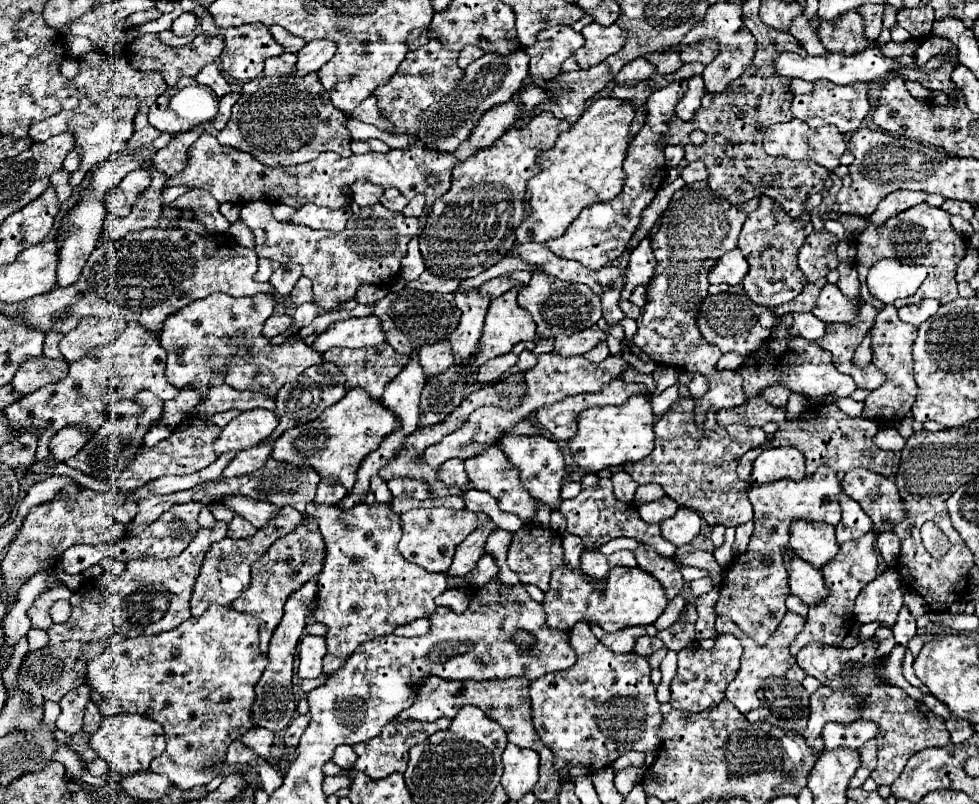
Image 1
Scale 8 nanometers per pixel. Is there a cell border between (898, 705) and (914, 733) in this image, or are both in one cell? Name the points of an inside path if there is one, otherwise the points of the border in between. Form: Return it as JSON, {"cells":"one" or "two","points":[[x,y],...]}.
{"cells":"one","points":[[916,714]]}

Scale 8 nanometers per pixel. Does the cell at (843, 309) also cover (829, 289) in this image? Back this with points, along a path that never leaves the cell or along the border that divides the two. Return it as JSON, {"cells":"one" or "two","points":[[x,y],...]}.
{"cells":"one","points":[[837,299]]}

